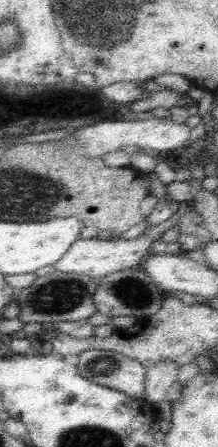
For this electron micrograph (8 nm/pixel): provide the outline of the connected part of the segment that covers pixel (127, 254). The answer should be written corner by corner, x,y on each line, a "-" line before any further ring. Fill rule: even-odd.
170,218
153,226
146,235
134,239
125,239
122,236
99,236
93,238
79,238
71,243
71,247
65,251
53,265
56,271
61,273
82,273
87,277
100,279
116,271
123,271
125,268
141,266
143,260
149,255
149,249
155,240
159,240
162,232
174,225
176,219

